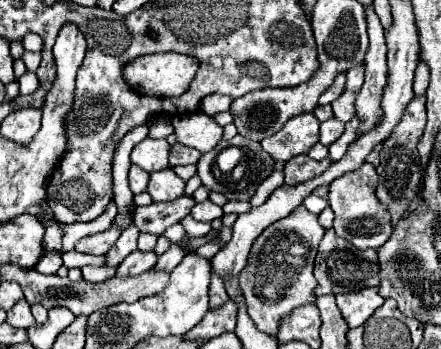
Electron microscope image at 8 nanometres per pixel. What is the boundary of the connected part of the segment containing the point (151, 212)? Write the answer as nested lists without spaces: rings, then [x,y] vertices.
[[[184,196],[174,202],[166,202],[166,204],[152,202],[150,206],[138,206],[134,224],[140,232],[152,232],[152,234],[160,236],[168,226],[172,226],[172,224],[180,222],[184,216],[188,216],[194,204],[196,204],[194,196]]]

